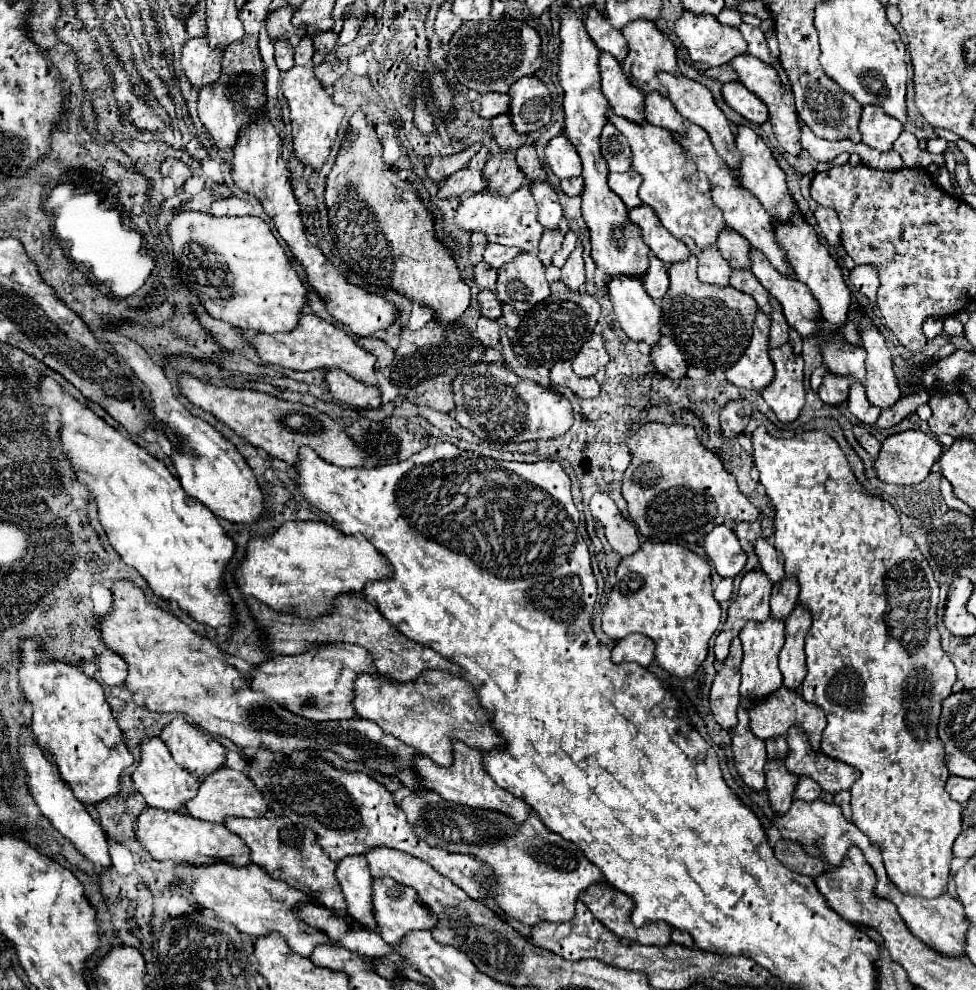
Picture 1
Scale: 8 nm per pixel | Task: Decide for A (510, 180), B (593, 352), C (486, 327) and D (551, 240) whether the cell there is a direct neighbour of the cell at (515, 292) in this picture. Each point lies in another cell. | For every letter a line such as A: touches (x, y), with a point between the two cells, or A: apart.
A: apart
B: apart
C: apart
D: touches (539, 260)

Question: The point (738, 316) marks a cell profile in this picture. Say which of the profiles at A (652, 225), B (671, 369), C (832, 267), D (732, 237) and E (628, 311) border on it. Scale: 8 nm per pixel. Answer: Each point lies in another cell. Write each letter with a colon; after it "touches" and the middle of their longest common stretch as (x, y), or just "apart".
A: touches (679, 261)
B: touches (678, 348)
C: apart
D: apart
E: touches (661, 310)

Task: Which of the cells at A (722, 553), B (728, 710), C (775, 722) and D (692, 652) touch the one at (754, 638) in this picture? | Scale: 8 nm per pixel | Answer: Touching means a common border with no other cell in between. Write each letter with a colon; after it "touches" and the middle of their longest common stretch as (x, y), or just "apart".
A: apart
B: touches (739, 669)
C: touches (766, 697)
D: apart

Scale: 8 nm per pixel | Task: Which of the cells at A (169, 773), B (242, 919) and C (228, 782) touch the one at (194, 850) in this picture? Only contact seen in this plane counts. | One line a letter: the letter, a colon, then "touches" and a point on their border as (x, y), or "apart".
A: touches (164, 809)
B: touches (213, 863)
C: touches (204, 819)

